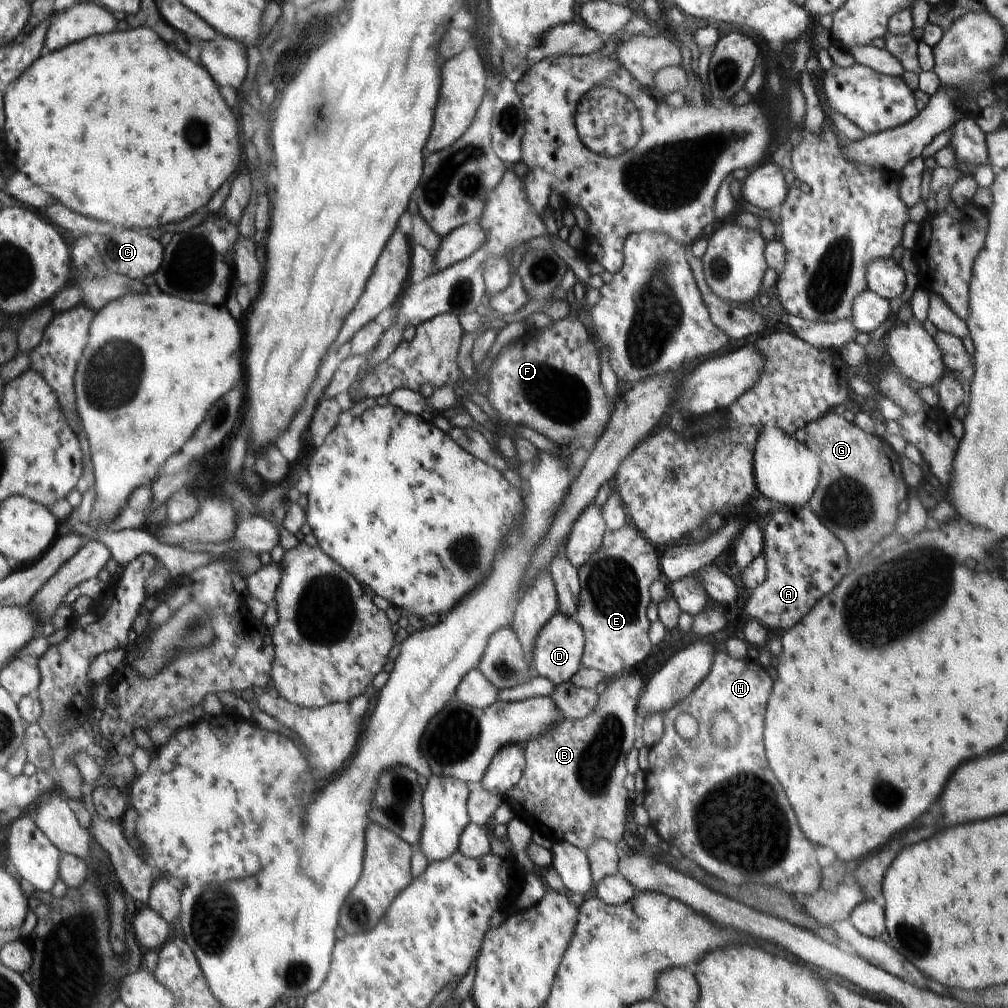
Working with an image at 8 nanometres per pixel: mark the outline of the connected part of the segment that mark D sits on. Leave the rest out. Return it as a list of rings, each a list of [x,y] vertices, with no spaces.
[[[558,611],[542,625],[534,637],[533,649],[531,650],[531,664],[534,674],[548,678],[555,685],[570,681],[580,668],[584,645],[584,631],[575,615]]]

